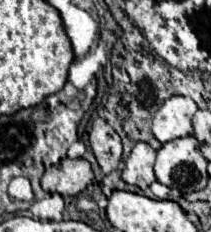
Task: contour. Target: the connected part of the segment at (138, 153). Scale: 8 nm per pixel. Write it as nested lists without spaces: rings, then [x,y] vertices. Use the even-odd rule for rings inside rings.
[[[137,142],[129,158],[125,160],[123,180],[127,184],[133,184],[145,190],[151,182],[155,182],[153,162],[155,162],[155,150],[147,142]]]

